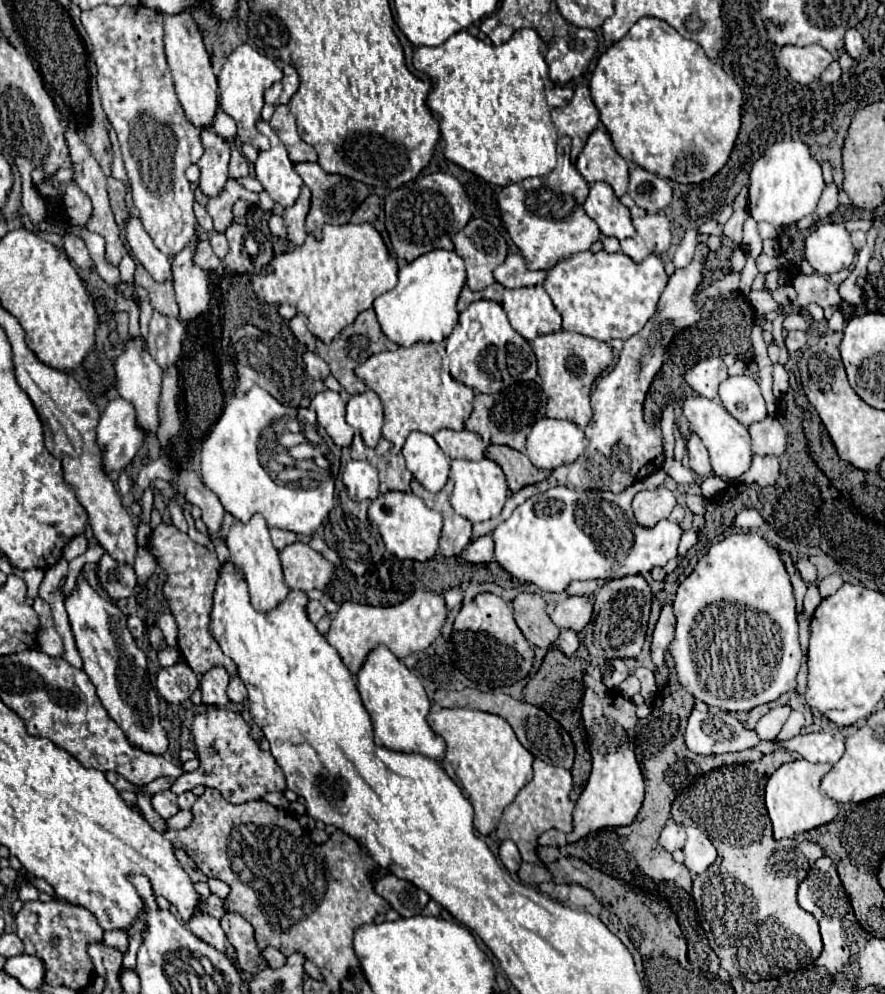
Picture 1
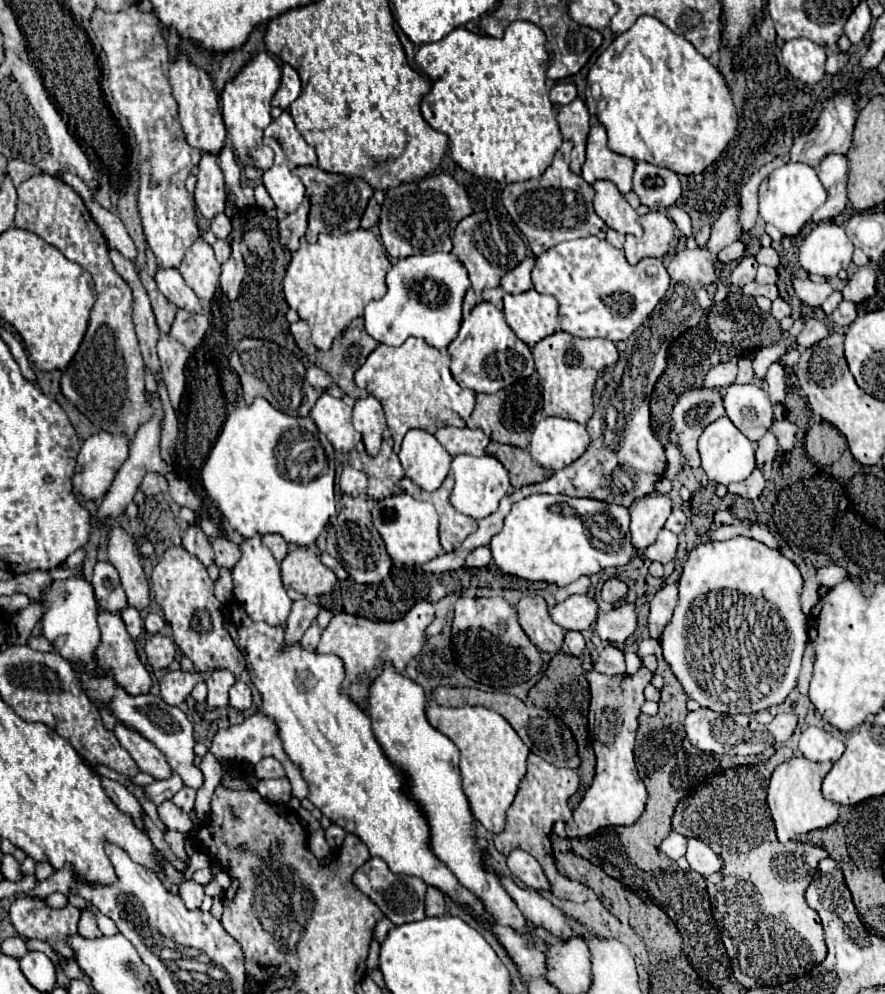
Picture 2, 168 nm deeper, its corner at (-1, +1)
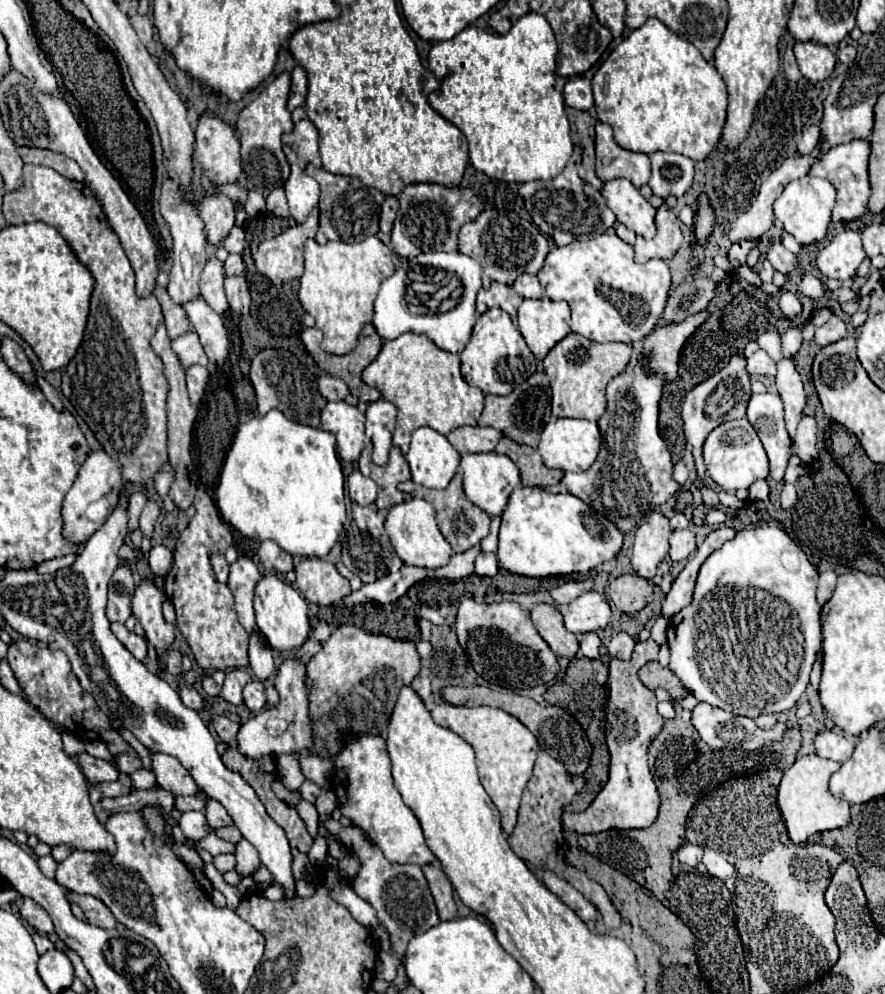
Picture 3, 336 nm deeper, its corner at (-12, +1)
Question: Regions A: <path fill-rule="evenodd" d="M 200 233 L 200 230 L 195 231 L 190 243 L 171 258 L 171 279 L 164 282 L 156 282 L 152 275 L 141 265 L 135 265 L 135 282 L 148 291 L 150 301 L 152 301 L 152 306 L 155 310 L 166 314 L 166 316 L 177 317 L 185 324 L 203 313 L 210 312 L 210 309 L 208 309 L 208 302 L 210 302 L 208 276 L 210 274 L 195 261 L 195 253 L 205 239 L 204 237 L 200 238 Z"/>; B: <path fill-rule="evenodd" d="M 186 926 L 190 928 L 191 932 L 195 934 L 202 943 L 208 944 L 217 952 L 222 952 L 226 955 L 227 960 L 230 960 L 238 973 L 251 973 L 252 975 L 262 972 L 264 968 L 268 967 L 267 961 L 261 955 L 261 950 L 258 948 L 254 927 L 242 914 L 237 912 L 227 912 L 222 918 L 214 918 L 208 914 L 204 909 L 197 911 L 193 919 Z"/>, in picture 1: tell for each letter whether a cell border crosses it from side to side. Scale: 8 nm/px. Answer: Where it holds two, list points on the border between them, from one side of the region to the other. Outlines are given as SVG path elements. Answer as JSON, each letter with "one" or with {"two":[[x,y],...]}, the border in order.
{"A":{"two":[[172,278],[178,306],[177,317]]},"B":{"two":[[219,919],[221,929],[235,950],[236,960],[243,972]]}}

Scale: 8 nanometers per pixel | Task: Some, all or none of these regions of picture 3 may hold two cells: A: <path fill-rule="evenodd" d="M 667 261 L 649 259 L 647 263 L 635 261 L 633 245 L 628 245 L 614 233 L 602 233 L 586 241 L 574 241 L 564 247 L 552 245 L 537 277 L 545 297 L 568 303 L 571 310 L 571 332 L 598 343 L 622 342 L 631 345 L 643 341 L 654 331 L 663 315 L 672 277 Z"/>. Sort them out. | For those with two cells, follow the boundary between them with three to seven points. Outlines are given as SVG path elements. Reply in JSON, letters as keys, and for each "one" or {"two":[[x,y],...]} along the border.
{"A":"one"}

